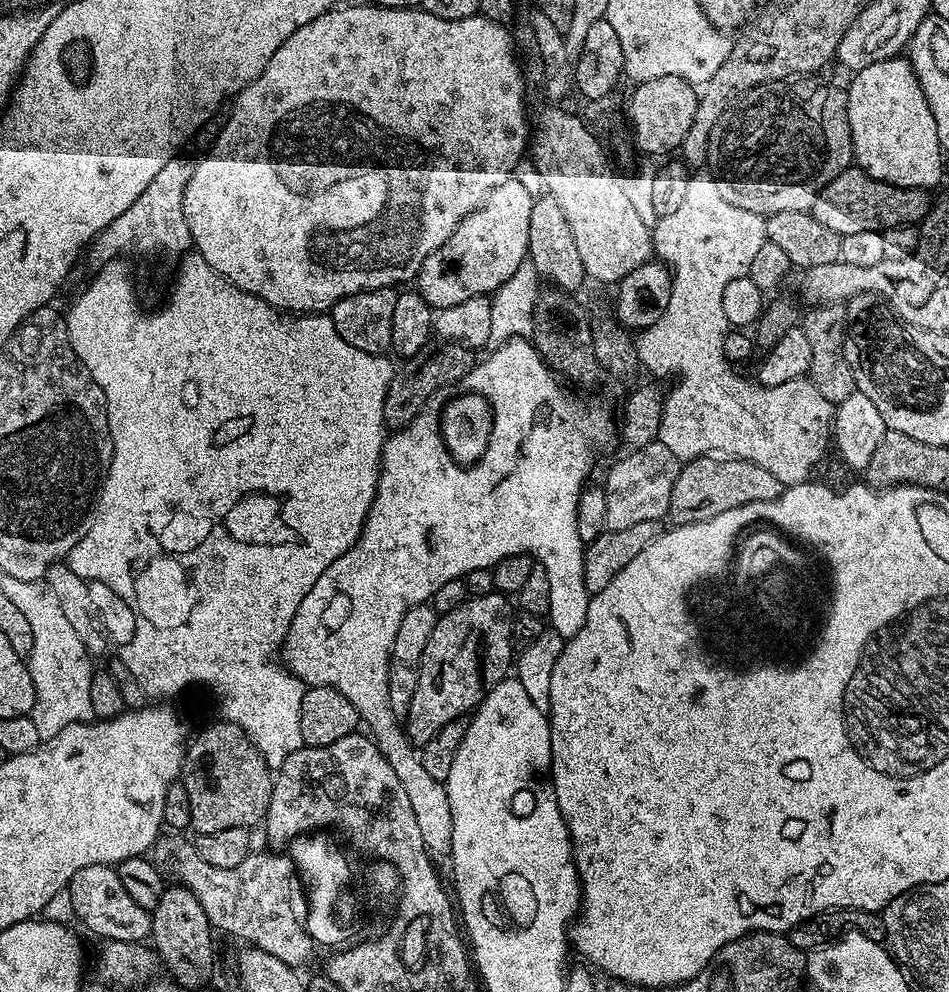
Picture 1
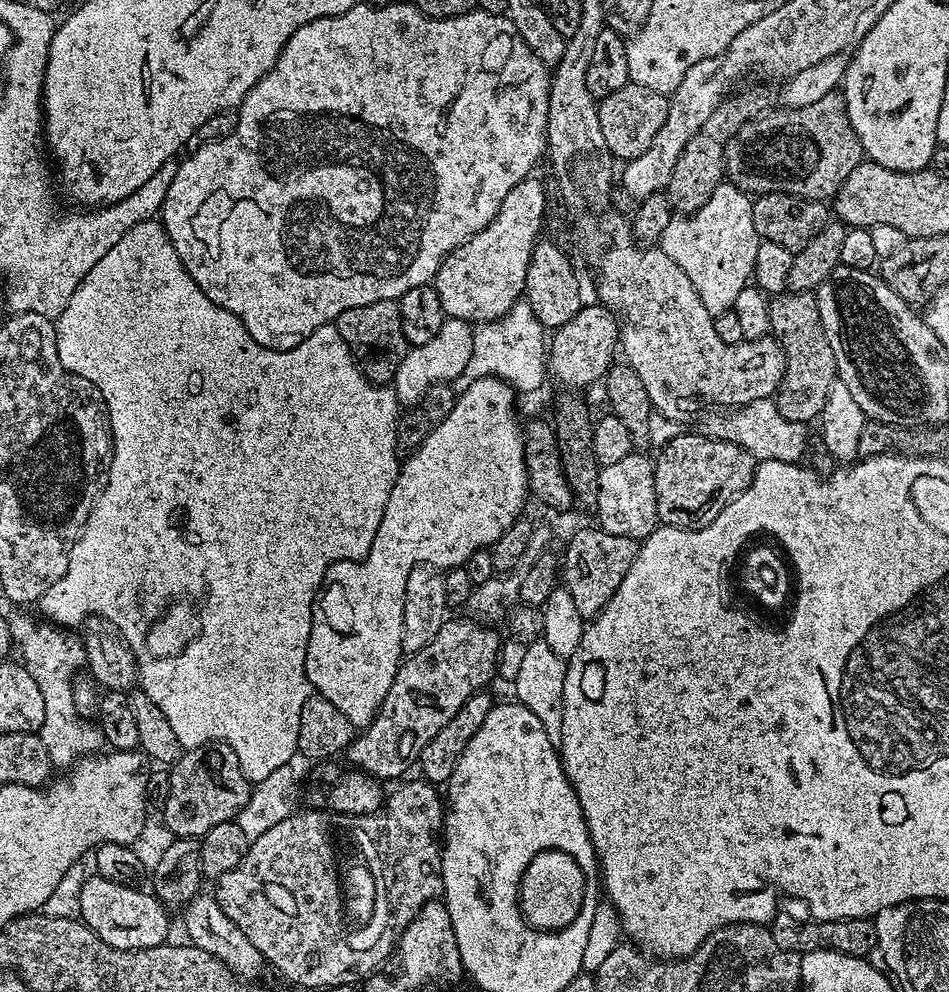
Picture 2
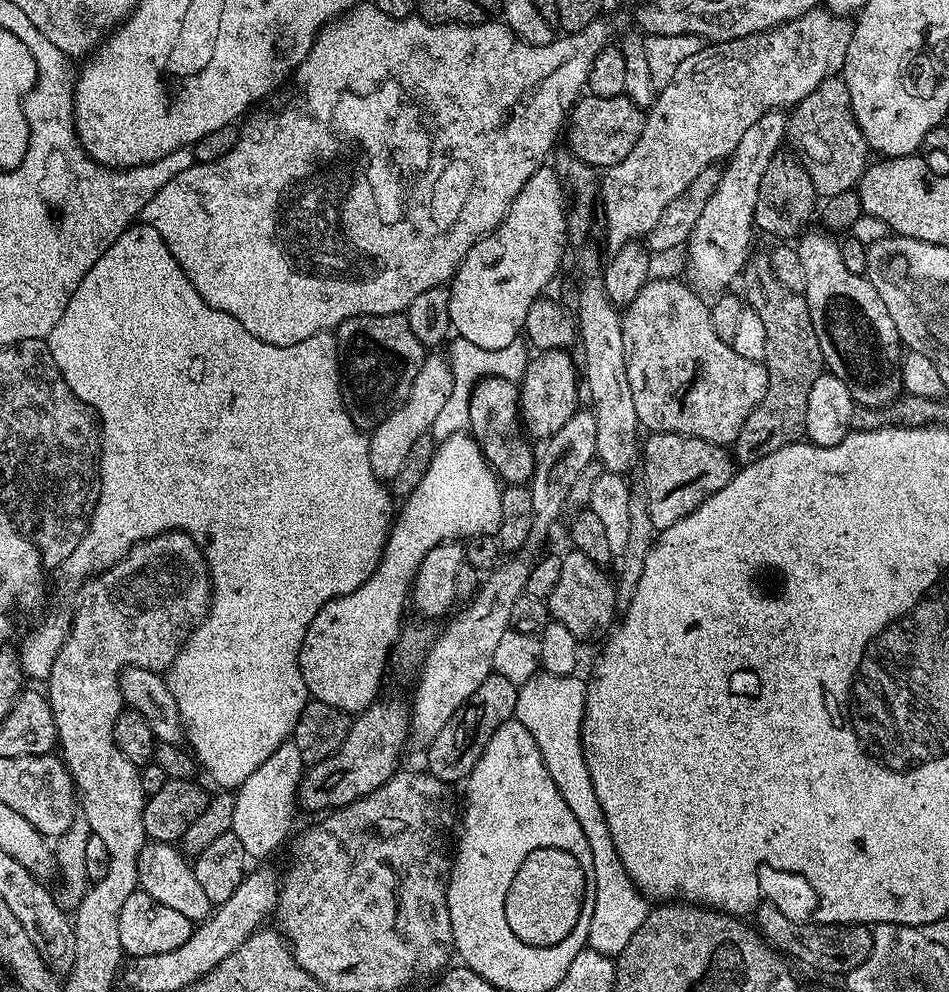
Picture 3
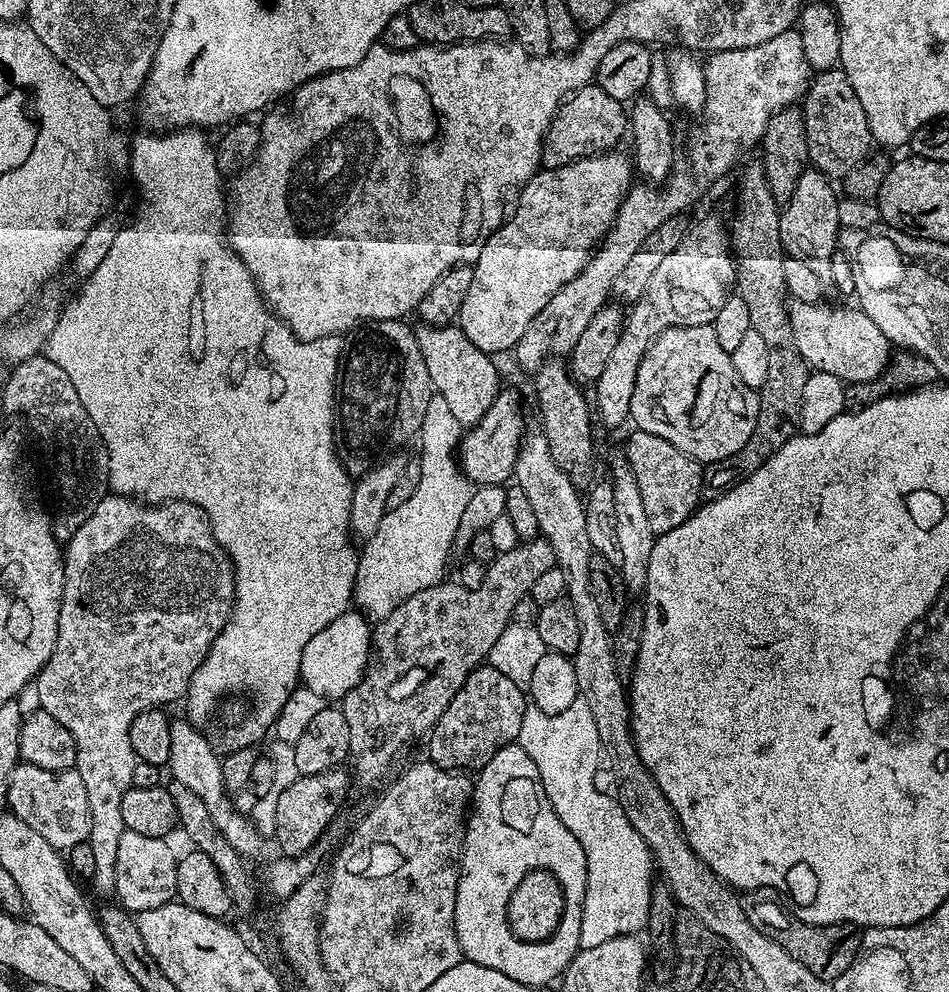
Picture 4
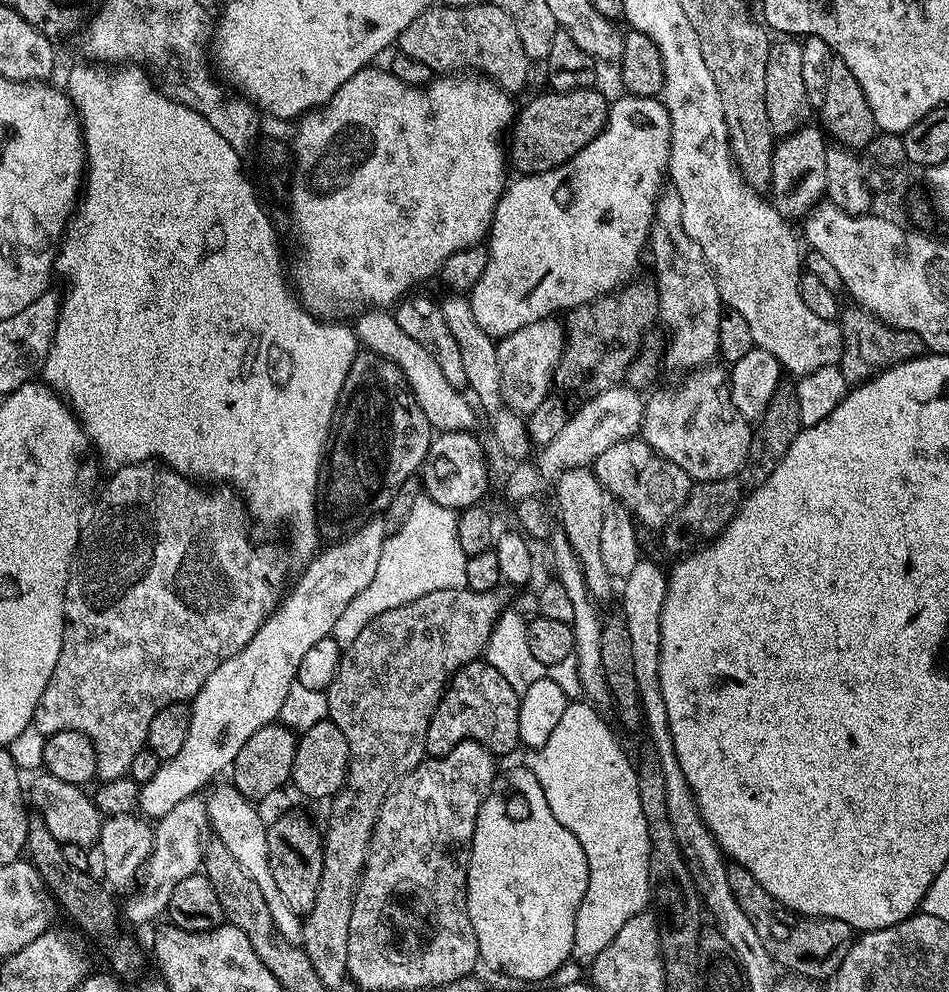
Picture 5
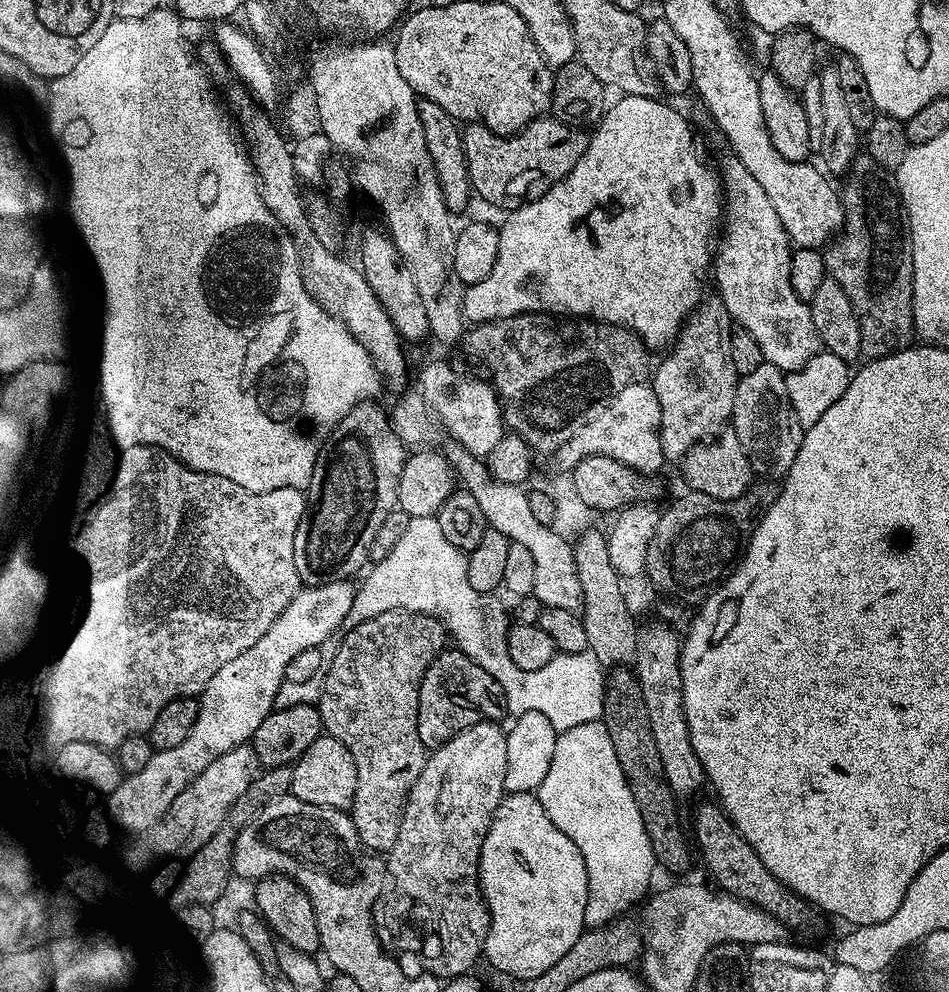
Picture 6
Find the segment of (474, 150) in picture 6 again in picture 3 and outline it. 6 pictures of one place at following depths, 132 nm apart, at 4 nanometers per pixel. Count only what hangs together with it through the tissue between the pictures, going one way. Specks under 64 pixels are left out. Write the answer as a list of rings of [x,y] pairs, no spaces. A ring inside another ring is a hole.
[[[584,94],[571,105],[570,115],[566,120],[567,147],[582,162],[592,165],[597,170],[613,168],[638,142],[644,129],[645,113],[626,95],[602,98]]]

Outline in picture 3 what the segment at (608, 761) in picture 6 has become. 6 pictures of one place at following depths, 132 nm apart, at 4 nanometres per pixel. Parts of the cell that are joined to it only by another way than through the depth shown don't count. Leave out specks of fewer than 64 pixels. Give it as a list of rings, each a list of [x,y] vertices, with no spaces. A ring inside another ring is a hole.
[[[541,671],[539,674],[531,676],[527,682],[519,685],[516,689],[516,715],[514,719],[516,719],[516,721],[522,726],[526,726],[526,730],[530,730],[534,742],[538,742],[538,750],[542,754],[542,762],[546,766],[546,770],[550,770],[550,778],[554,778],[554,786],[558,786],[558,794],[562,794],[562,798],[566,798],[566,806],[570,806],[570,814],[574,814],[574,818],[578,818],[578,826],[582,826],[582,834],[586,834],[586,842],[590,842],[590,854],[594,858],[594,914],[590,918],[587,947],[593,948],[598,954],[606,954],[607,956],[615,958],[619,956],[622,950],[626,950],[626,942],[630,942],[630,938],[634,938],[638,926],[642,926],[642,922],[646,922],[646,918],[650,911],[650,904],[644,893],[638,891],[636,883],[630,878],[630,874],[626,874],[626,870],[622,866],[622,858],[618,858],[618,850],[614,850],[614,838],[610,838],[610,826],[606,826],[606,818],[598,806],[598,794],[594,794],[594,786],[590,782],[590,770],[586,766],[584,743],[582,742],[582,722],[584,721],[586,684],[583,679],[579,680],[578,677],[579,675],[576,674],[571,676],[555,676],[546,671]]]

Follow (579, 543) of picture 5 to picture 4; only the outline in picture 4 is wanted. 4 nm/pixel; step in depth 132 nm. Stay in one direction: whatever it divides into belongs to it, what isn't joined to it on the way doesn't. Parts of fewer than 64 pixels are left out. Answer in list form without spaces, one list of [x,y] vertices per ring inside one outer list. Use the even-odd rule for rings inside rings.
[[[553,358],[551,360],[546,360],[544,365],[540,367],[539,372],[535,373],[534,380],[536,380],[536,404],[540,407],[540,420],[544,425],[542,425],[542,431],[544,437],[546,438],[546,442],[550,446],[550,454],[554,454],[554,462],[558,462],[558,466],[563,470],[563,472],[572,479],[572,483],[580,486],[583,485],[582,482],[587,478],[588,475],[592,472],[592,420],[594,424],[594,416],[590,411],[588,413],[588,406],[590,410],[590,400],[586,395],[584,397],[585,389],[581,387],[581,385],[577,384],[575,380],[572,379],[572,373],[568,371],[567,363],[563,359]]]

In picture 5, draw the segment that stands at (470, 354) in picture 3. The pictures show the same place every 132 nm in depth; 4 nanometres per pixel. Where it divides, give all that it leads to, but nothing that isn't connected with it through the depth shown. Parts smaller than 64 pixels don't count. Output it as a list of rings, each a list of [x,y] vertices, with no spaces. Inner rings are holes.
[[[422,494],[415,500],[406,522],[402,522],[400,529],[385,539],[382,546],[382,559],[378,562],[378,571],[375,572],[374,579],[370,581],[370,586],[366,586],[366,590],[362,590],[362,594],[357,594],[350,601],[350,606],[346,606],[346,610],[342,610],[342,618],[338,618],[338,622],[334,622],[331,639],[335,640],[341,649],[348,648],[350,642],[354,642],[358,630],[362,630],[362,626],[366,626],[366,622],[370,622],[386,610],[394,610],[406,602],[414,602],[414,598],[422,598],[422,594],[426,594],[430,590],[468,587],[466,562],[469,557],[462,550],[462,545],[458,543],[457,515],[457,509],[440,506],[438,502],[434,502],[426,495]]]

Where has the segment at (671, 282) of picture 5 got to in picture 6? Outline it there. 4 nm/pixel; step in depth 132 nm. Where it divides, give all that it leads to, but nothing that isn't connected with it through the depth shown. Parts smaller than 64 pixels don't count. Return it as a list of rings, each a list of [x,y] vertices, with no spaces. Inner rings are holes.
[[[712,294],[707,300],[708,297],[697,304],[685,318],[667,353],[669,356],[657,368],[655,365],[650,376],[658,406],[662,406],[660,441],[662,454],[668,462],[683,461],[695,444],[715,437],[732,419],[734,394],[740,381],[730,355],[734,321],[719,295]]]

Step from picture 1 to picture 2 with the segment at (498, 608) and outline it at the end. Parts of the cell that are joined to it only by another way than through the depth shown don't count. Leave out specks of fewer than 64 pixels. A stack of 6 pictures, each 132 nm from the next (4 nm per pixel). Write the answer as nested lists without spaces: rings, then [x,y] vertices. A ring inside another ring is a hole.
[[[471,618],[463,619],[445,620],[442,630],[434,634],[434,642],[422,646],[422,650],[411,653],[401,663],[390,686],[390,694],[386,694],[378,714],[346,749],[346,757],[348,756],[349,760],[347,763],[353,769],[365,772],[381,782],[396,779],[399,781],[401,779],[399,776],[411,764],[413,767],[419,761],[422,750],[426,750],[430,738],[434,738],[434,734],[438,734],[438,730],[442,730],[442,726],[446,726],[446,722],[450,722],[450,718],[454,718],[454,714],[462,710],[462,706],[475,692],[485,691],[489,687],[487,684],[492,679],[494,681],[497,679],[496,659],[500,656],[502,636],[495,632],[497,630],[495,627]]]

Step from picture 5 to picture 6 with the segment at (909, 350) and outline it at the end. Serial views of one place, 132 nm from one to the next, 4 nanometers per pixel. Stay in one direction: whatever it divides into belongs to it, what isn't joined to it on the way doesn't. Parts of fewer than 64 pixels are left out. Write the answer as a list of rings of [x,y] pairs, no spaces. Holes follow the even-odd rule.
[[[866,154],[857,155],[846,175],[840,192],[844,208],[844,225],[838,235],[823,249],[824,267],[831,279],[837,280],[860,317],[860,356],[888,356],[909,347],[914,340],[912,327],[912,245],[906,235],[906,220],[898,203],[898,189],[893,173]]]

